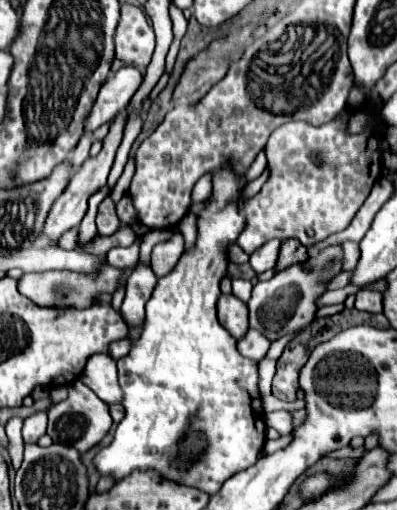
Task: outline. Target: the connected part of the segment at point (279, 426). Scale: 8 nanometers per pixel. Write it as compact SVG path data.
M278 412L276 416L282 416L282 418L268 418L266 424L270 428L274 428L280 436L288 436L292 432L292 414L290 412Z

